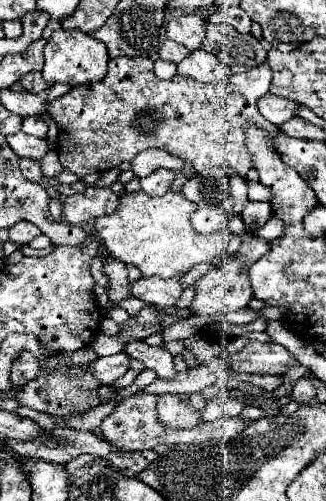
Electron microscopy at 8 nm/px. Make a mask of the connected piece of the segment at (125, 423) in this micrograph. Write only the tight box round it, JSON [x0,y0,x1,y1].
[101,392,247,452]

